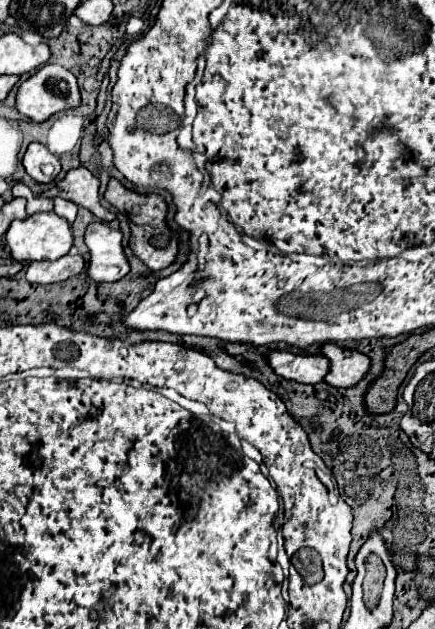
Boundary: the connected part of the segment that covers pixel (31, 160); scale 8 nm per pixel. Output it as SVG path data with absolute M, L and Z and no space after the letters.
M29 144L25 156L23 156L23 166L27 170L27 174L37 180L37 182L53 182L57 178L57 174L61 172L61 164L59 158L55 154L51 154L43 144Z

